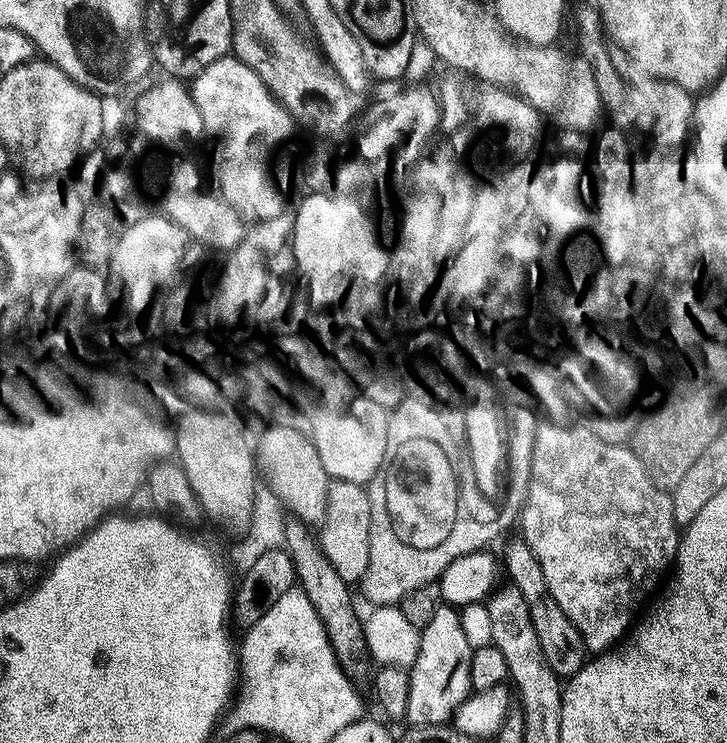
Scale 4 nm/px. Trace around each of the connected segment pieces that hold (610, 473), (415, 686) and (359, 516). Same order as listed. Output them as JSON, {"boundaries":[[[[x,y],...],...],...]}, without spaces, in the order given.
{"boundaries":[[[[540,422],[532,433],[528,489],[518,528],[524,531],[524,544],[530,546],[534,558],[538,558],[538,566],[542,566],[542,578],[546,578],[554,602],[574,622],[585,649],[599,654],[608,651],[633,627],[632,611],[655,586],[664,567],[667,564],[669,567],[681,533],[674,522],[671,495],[650,482],[642,463],[629,447],[602,442],[587,427],[568,426],[564,422]]],[[[451,606],[434,610],[434,618],[420,629],[418,658],[414,658],[408,673],[410,706],[406,720],[409,725],[444,726],[455,717],[458,706],[473,691],[470,678],[473,651],[462,631],[459,611]]],[[[332,480],[328,485],[328,501],[324,510],[326,519],[323,521],[320,534],[318,532],[318,541],[321,551],[338,570],[338,578],[342,578],[349,586],[363,581],[366,570],[368,569],[368,538],[370,530],[370,502],[368,501],[367,491],[361,485],[345,480]]]]}

